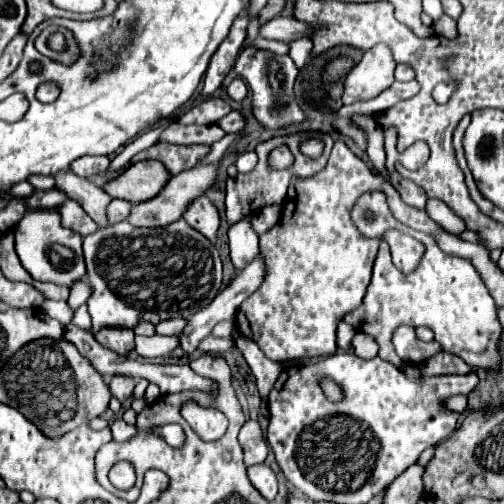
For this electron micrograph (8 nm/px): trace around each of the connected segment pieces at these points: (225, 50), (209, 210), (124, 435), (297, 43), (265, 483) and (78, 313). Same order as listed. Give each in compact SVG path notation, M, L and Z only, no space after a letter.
M236 18L236 22L230 28L228 38L214 52L210 66L206 70L206 76L204 76L204 90L202 90L204 96L212 96L222 86L228 72L232 70L232 66L238 58L238 52L242 50L242 44L246 40L248 22L250 22L250 18Z
M200 196L200 198L192 200L192 202L188 204L188 210L184 212L182 218L184 218L192 228L196 228L196 230L202 232L208 240L214 242L216 232L218 232L218 226L220 226L220 216L218 216L216 206L214 206L206 196Z
M116 418L116 420L112 422L110 430L112 430L112 436L114 436L116 442L124 442L124 440L128 440L130 436L136 434L136 426L126 424L122 418Z
M303 37L290 42L290 52L288 56L294 60L294 64L298 66L298 70L302 70L308 62L308 56L310 56L310 50L313 48L311 39Z
M258 464L258 466L250 466L248 468L248 478L252 482L252 486L268 500L272 502L278 494L278 482L276 482L276 474L266 466L266 464Z
M80 306L78 310L74 310L74 316L72 316L72 324L80 326L83 329L91 329L92 322L86 306Z

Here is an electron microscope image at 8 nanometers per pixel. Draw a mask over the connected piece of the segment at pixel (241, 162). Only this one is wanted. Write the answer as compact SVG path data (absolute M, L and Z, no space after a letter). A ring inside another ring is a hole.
M252 151L245 152L236 160L236 166L238 166L238 172L250 172L253 170L258 162L258 157L253 155ZM252 154L252 156L250 156Z

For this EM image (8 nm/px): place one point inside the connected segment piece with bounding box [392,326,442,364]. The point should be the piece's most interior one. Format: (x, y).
(409, 347)

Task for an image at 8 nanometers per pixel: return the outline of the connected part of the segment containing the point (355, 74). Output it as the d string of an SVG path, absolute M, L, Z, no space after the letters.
M378 44L364 54L360 64L350 70L344 82L344 104L364 102L376 98L380 92L392 86L396 62L388 46Z

